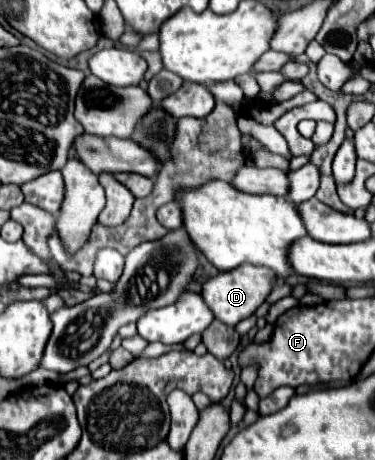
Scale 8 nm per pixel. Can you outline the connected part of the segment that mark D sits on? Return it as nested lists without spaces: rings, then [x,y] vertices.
[[[239,266],[231,272],[221,272],[215,278],[209,278],[203,284],[201,296],[205,304],[213,310],[215,318],[227,326],[235,326],[241,320],[253,316],[253,312],[265,302],[267,294],[273,288],[275,278],[269,278],[269,270],[261,270],[259,266]]]

